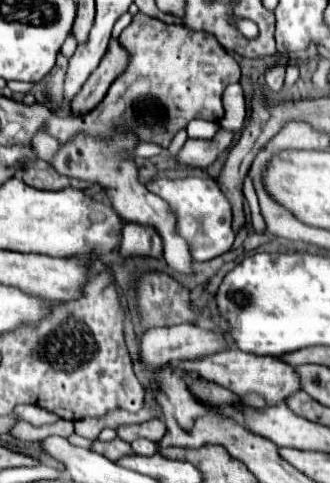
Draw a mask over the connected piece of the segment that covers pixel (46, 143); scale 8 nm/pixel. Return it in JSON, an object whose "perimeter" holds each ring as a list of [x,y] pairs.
{"perimeter":[[[41,129],[37,135],[35,135],[35,141],[33,141],[33,145],[35,145],[35,149],[37,149],[37,153],[39,153],[39,157],[45,161],[45,159],[49,159],[51,155],[55,155],[57,153],[57,149],[59,149],[59,141],[55,141],[45,129]]]}

